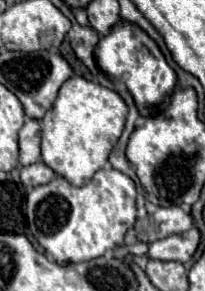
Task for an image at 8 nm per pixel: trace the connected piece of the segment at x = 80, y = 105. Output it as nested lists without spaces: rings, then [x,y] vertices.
[[[70,77],[42,119],[42,161],[72,185],[88,183],[108,161],[112,147],[122,135],[126,115],[126,101],[116,91],[84,77]]]

